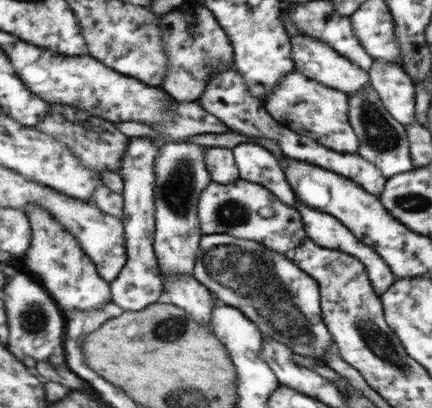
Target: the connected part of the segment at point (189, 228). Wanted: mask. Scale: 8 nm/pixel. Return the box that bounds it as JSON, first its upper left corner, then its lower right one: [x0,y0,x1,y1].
[152,143,211,275]

